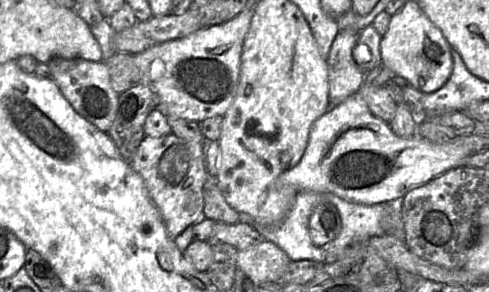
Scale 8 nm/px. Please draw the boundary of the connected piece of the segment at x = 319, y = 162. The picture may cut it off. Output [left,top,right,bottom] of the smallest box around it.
[276,91,471,205]

